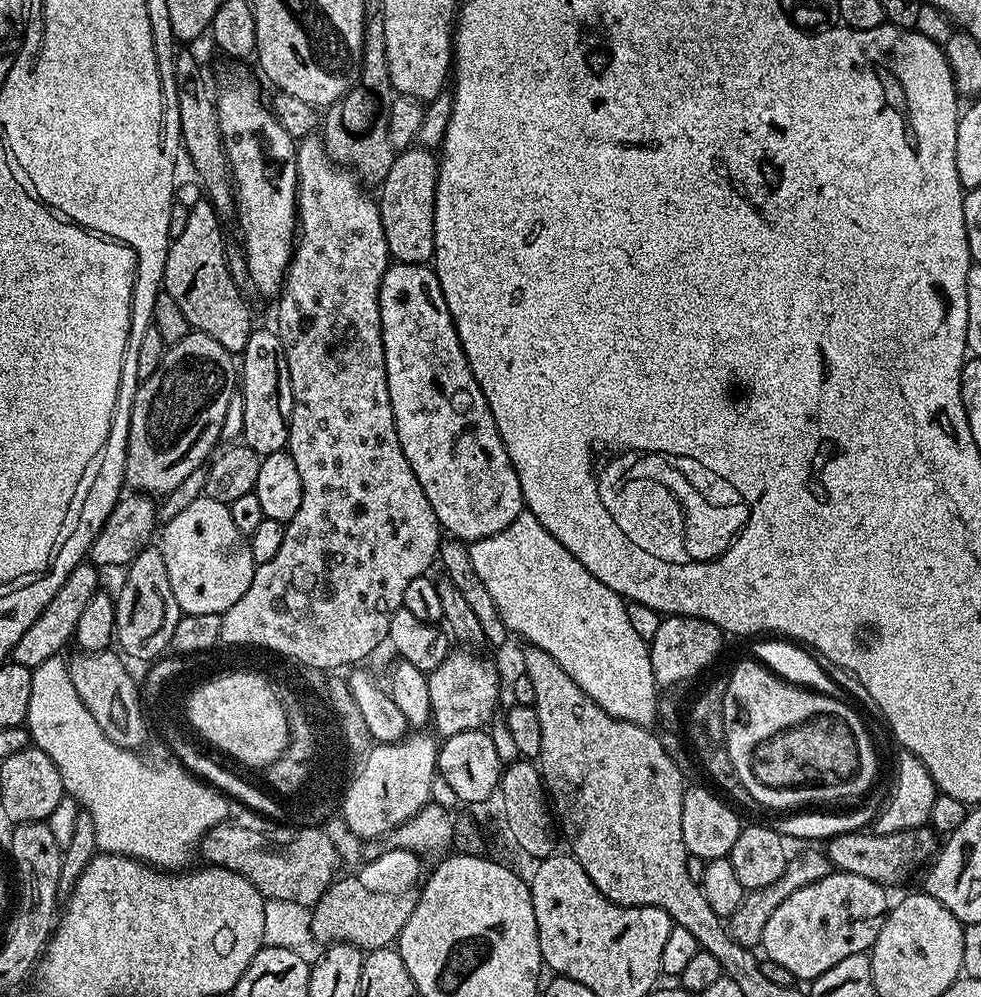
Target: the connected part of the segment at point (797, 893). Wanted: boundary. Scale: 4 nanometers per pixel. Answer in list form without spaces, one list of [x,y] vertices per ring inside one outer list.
[[[835,870],[818,882],[810,882],[810,886],[802,886],[802,890],[794,890],[770,914],[766,930],[762,930],[763,955],[778,962],[778,966],[786,966],[797,981],[816,980],[818,974],[826,974],[842,958],[871,949],[890,911],[890,899],[884,892],[885,885],[870,882],[870,878]]]

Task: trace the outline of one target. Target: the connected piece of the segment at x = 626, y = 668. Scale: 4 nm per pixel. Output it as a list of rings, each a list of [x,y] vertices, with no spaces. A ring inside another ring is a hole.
[[[527,510],[520,512],[506,530],[498,530],[490,538],[474,540],[468,544],[470,562],[474,562],[474,571],[478,578],[490,590],[490,598],[494,598],[494,606],[498,606],[498,614],[504,619],[509,633],[528,640],[529,645],[546,650],[582,690],[606,714],[615,720],[625,720],[631,724],[652,726],[657,723],[658,685],[654,678],[654,670],[648,653],[649,641],[638,638],[638,633],[630,626],[628,604],[610,586],[602,586],[538,518]]]

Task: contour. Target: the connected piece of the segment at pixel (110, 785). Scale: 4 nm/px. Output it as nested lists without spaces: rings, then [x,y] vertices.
[[[63,655],[46,658],[42,666],[32,669],[26,727],[31,743],[50,754],[50,762],[58,766],[65,793],[83,811],[90,814],[94,822],[96,847],[100,852],[113,852],[115,856],[143,860],[153,868],[161,870],[180,870],[187,865],[184,863],[191,858],[192,851],[201,847],[208,831],[230,816],[229,797],[219,788],[193,775],[181,763],[151,764],[140,757],[139,751],[110,742],[102,726],[94,722],[94,714],[86,710],[86,702],[78,698],[78,690],[74,690],[74,682],[70,682],[68,660]]]

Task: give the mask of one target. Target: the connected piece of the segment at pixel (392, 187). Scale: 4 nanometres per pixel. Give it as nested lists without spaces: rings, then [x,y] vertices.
[[[411,146],[397,155],[390,166],[390,174],[386,174],[384,183],[379,185],[378,203],[382,230],[386,234],[386,246],[389,257],[402,264],[428,264],[436,255],[434,250],[434,202],[436,201],[436,183],[440,165],[435,151],[419,146]]]

